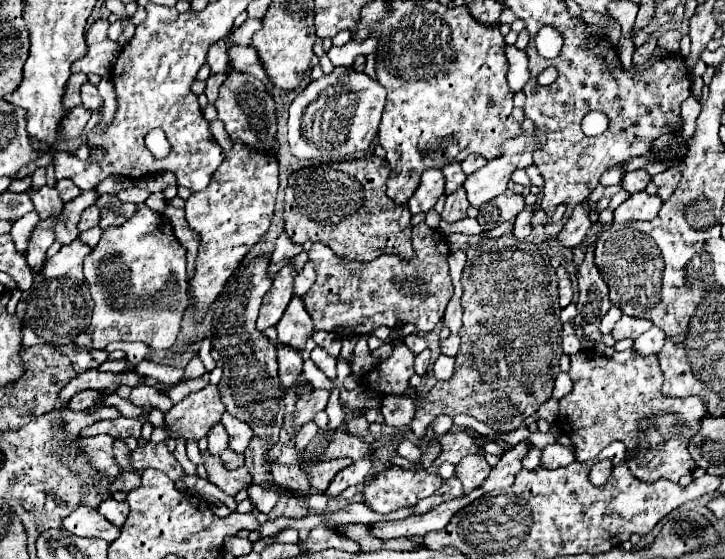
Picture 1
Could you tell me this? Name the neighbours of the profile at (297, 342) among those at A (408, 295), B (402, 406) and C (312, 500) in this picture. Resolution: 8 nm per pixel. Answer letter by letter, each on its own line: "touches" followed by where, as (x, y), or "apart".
A: touches (308, 313)
B: apart
C: apart

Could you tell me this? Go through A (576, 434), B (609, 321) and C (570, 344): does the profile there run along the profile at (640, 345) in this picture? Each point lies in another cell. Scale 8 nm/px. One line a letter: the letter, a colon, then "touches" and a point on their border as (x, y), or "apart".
A: touches (646, 354)
B: apart
C: apart

